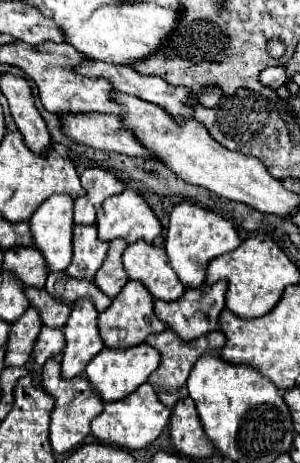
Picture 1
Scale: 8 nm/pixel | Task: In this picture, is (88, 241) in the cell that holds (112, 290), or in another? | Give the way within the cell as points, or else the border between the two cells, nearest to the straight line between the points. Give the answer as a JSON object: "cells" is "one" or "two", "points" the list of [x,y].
{"cells":"two","points":[[93,281],[94,276],[98,271],[98,268],[102,266],[104,260],[106,259],[109,243]]}

